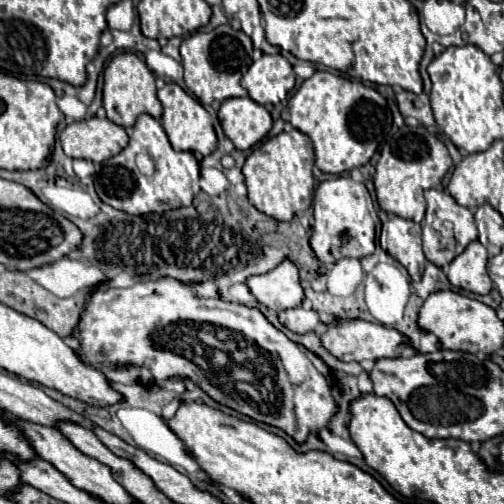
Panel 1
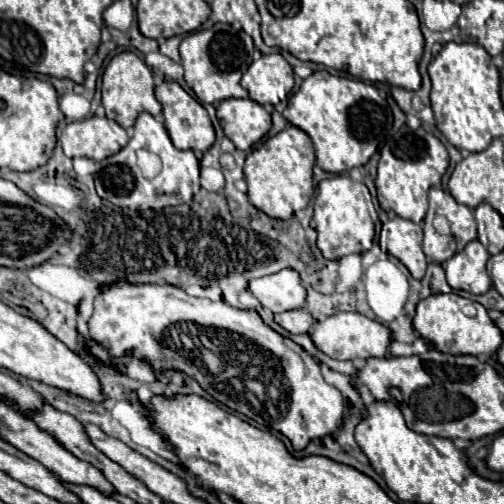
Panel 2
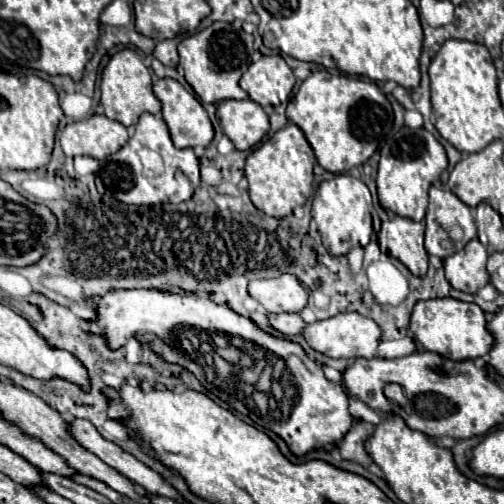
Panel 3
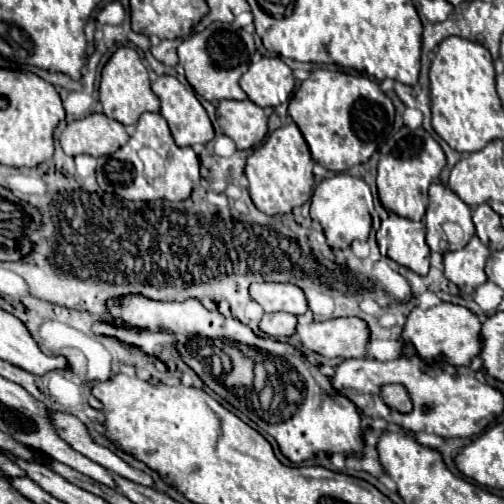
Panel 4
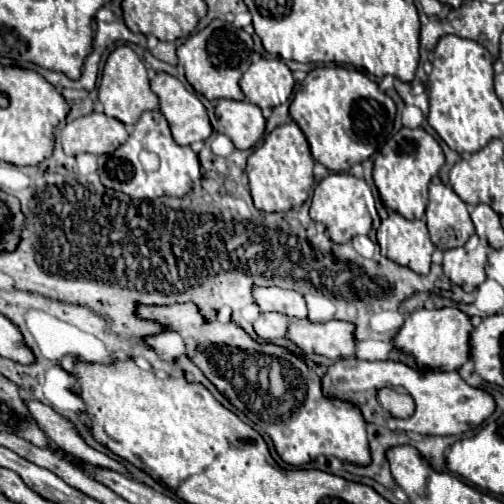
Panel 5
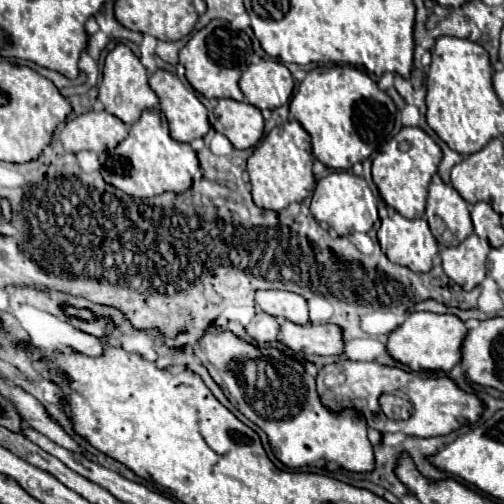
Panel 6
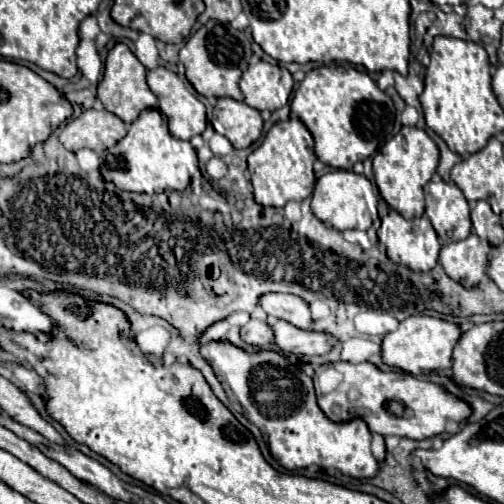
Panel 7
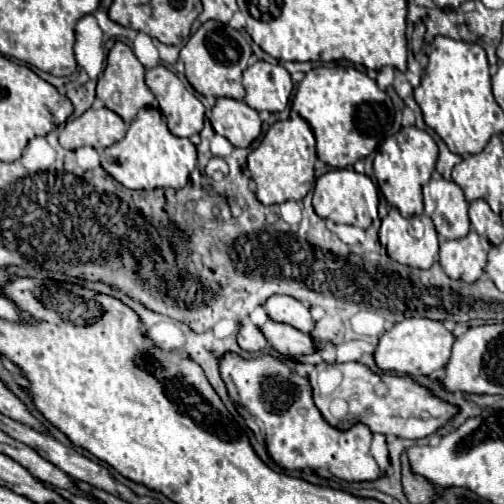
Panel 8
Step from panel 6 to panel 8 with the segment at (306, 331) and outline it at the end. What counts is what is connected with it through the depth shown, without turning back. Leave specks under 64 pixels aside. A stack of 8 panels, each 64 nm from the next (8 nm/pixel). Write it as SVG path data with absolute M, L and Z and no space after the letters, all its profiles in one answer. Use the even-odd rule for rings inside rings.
M268 320L264 326L260 326L260 330L282 356L314 354L318 350L318 342L310 334L304 334L284 322Z

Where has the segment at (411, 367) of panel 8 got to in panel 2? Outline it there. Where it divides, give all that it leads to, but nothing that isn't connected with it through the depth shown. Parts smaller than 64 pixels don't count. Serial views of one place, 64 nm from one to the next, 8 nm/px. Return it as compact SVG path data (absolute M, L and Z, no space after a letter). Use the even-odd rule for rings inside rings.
M454 292L432 294L426 300L422 300L416 308L414 330L422 338L428 338L434 344L434 348L440 348L440 352L452 352L452 354L472 354L472 356L486 354L486 356L490 356L502 344L502 332L490 318L488 310L482 304L462 298Z

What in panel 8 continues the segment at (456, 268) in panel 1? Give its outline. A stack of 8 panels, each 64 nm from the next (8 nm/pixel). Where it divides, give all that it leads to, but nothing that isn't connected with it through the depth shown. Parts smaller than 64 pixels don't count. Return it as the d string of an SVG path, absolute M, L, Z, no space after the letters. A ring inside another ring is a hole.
M470 232L460 240L444 240L440 244L440 264L450 278L468 284L476 282L486 266L486 250L480 244L480 236Z

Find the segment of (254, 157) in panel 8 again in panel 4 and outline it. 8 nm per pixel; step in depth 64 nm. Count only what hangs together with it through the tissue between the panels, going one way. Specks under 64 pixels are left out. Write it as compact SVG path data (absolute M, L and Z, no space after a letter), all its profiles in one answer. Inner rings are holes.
M294 122L274 130L246 160L246 178L250 182L248 192L254 206L264 214L286 214L292 212L292 208L302 206L312 198L312 166L314 158L310 154L310 148Z

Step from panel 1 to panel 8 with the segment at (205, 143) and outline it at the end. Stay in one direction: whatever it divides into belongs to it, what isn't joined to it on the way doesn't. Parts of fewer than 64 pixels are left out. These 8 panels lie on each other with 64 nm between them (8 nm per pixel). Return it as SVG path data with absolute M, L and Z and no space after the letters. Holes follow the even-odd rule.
M164 66L150 68L150 70L146 70L146 84L154 92L158 104L160 104L160 112L166 116L168 128L174 136L190 138L204 128L204 104L196 98L194 93L186 89L184 83L180 82L180 78L174 72L170 72Z

